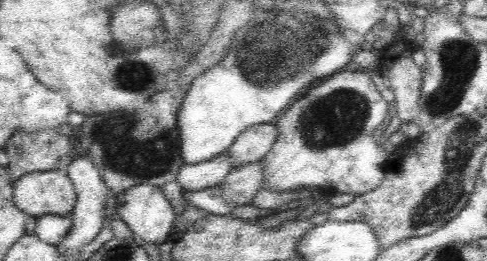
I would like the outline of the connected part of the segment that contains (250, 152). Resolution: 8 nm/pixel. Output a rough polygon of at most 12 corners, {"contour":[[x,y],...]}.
{"contour":[[273,123],[253,125],[228,147],[232,167],[262,161],[277,139]]}

